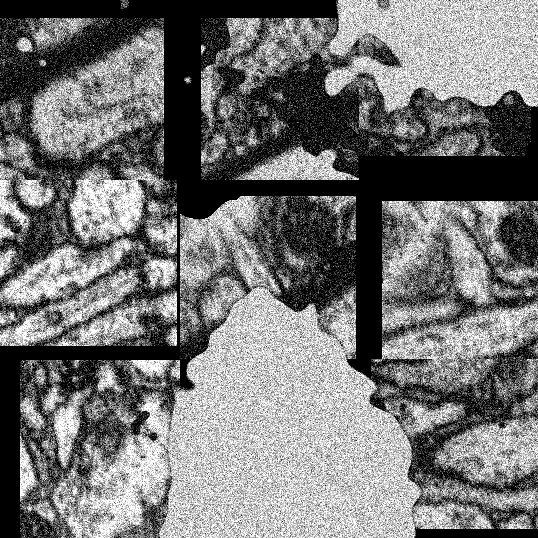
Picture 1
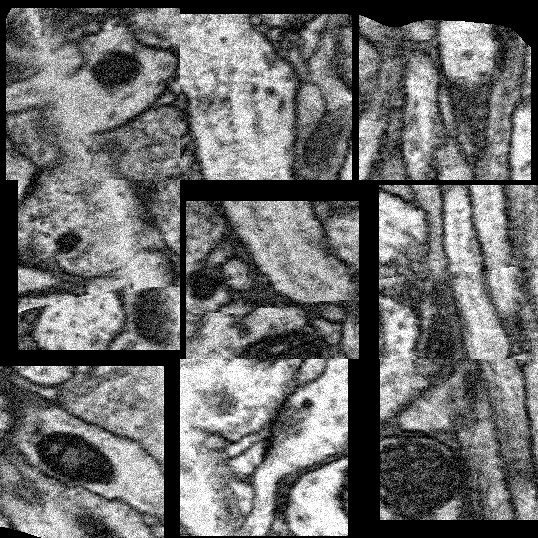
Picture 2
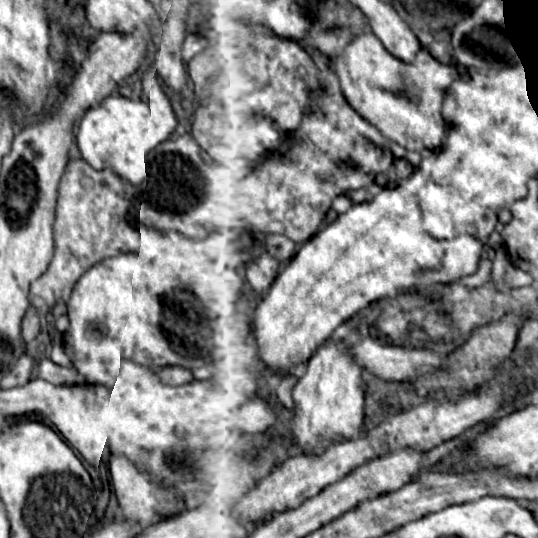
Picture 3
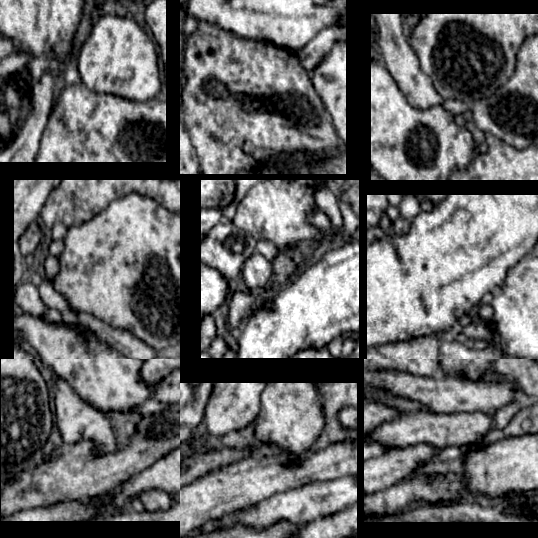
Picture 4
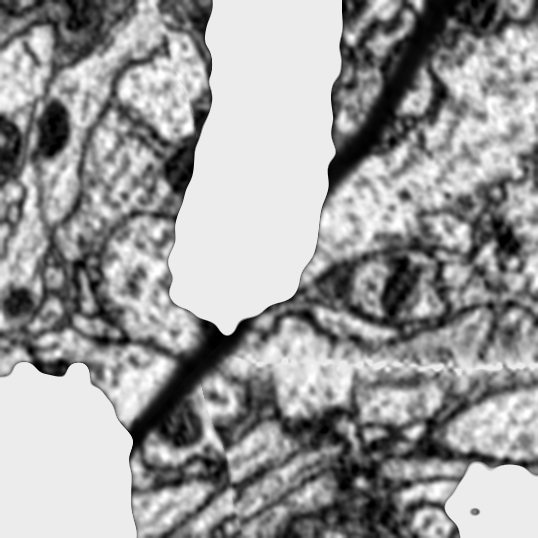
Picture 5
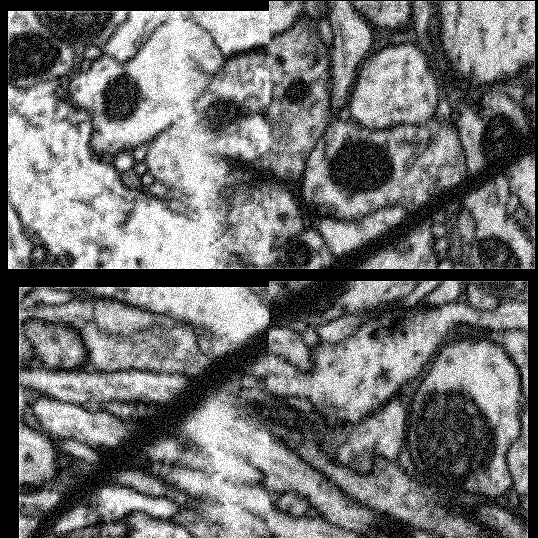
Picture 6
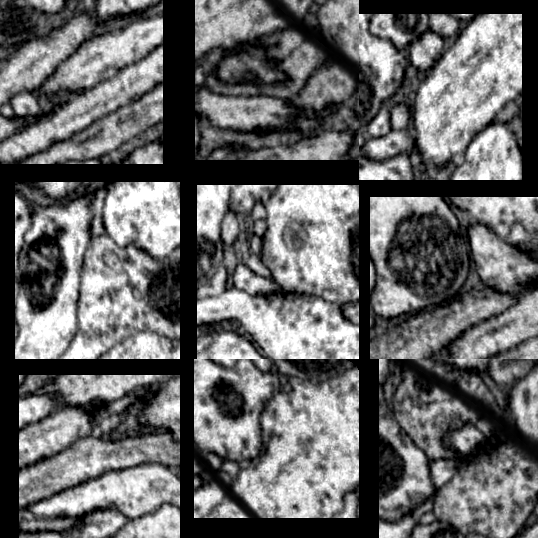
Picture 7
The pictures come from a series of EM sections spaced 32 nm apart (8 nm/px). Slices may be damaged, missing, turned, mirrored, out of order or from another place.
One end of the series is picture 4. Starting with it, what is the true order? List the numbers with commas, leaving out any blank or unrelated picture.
4, 6, 2, 7, 3, 1, 5

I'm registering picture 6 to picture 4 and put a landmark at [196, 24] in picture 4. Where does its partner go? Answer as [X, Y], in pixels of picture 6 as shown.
[320, 29]

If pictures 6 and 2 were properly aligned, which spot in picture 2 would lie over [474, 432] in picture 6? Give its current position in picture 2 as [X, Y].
[401, 498]

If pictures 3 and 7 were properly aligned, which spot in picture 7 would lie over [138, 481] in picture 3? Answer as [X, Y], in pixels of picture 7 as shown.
[498, 256]

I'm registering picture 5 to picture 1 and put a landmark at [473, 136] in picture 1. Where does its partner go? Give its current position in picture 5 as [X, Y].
[491, 307]

